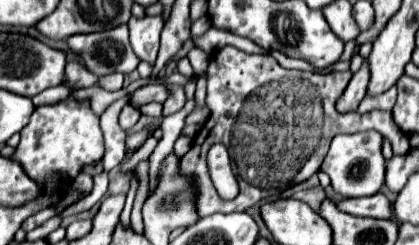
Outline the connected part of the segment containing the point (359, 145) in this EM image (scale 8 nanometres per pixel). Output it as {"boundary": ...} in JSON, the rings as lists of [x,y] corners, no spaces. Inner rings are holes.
{"boundary":[[[376,130],[358,132],[358,134],[338,134],[330,142],[330,150],[320,166],[332,180],[332,188],[342,198],[358,198],[358,196],[372,196],[384,184],[384,158],[380,152],[382,134]]]}

